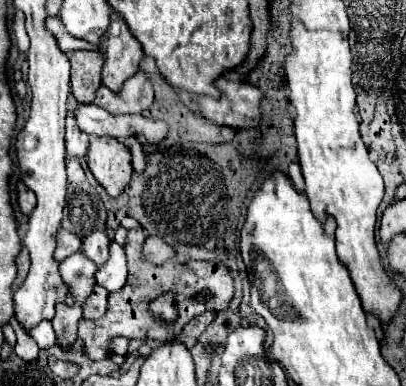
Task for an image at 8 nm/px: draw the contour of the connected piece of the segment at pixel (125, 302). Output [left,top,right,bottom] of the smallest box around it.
[79,229,235,359]

